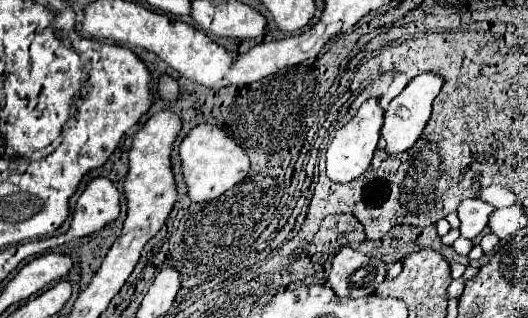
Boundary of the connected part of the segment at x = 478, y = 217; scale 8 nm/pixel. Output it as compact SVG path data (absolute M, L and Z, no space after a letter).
M471 198L471 200L465 200L459 204L459 220L461 220L461 226L459 226L459 232L463 238L469 238L473 240L475 236L479 236L485 228L487 228L487 222L489 222L489 216L495 208L479 198Z

